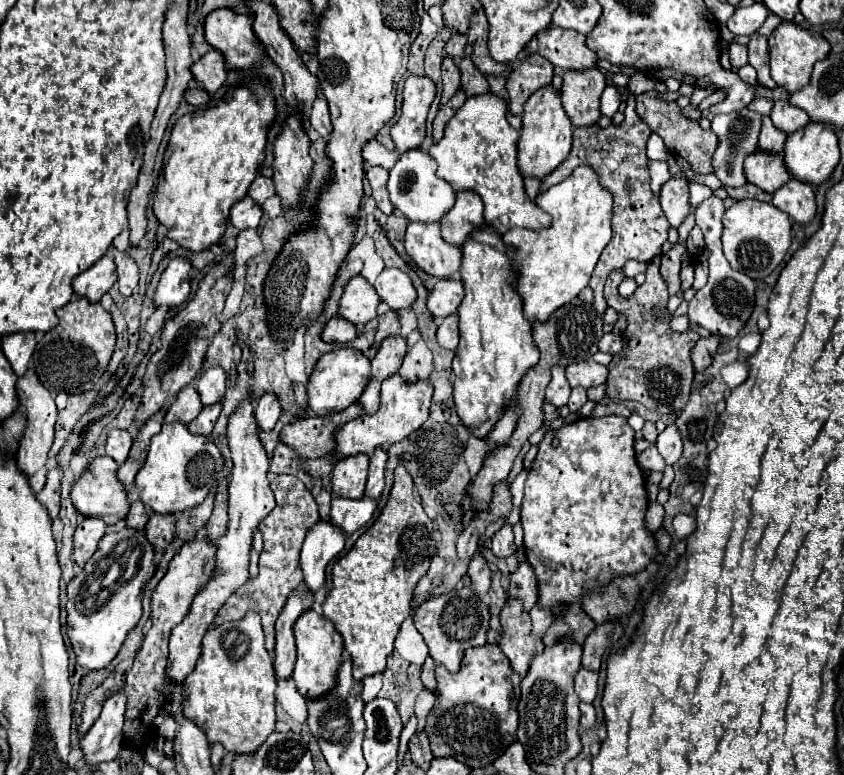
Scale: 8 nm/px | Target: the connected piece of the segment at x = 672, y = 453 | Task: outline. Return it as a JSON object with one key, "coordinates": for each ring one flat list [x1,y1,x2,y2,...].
{"coordinates":[[668,425,658,435,656,447,658,447,662,459,666,461,666,465,674,465,680,459,680,455,682,455,682,437,678,433,678,427,676,425]]}

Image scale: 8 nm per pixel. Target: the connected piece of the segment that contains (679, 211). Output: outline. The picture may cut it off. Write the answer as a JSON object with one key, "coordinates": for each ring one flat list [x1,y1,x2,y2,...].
{"coordinates":[[676,177,666,181,662,185,662,191,660,191,660,203,662,203,662,209,664,209,670,225,678,227,690,211,688,181,686,179,676,179]]}

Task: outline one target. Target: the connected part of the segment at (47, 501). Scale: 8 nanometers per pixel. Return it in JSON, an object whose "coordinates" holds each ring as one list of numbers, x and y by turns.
{"coordinates":[[50,469,46,485,38,493,38,499,46,505,52,519,56,519,58,511,60,511,60,479,62,479,62,471,60,469]]}

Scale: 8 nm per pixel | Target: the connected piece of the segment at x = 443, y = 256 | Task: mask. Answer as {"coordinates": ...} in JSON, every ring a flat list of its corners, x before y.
{"coordinates":[[412,221,406,229,404,247,412,261,430,275,458,279,462,251,456,245,444,241,440,233,440,223]]}

